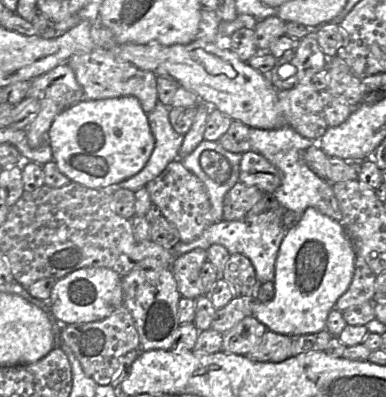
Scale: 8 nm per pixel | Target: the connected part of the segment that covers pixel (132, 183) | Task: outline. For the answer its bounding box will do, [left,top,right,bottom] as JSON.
[101,101,184,193]

